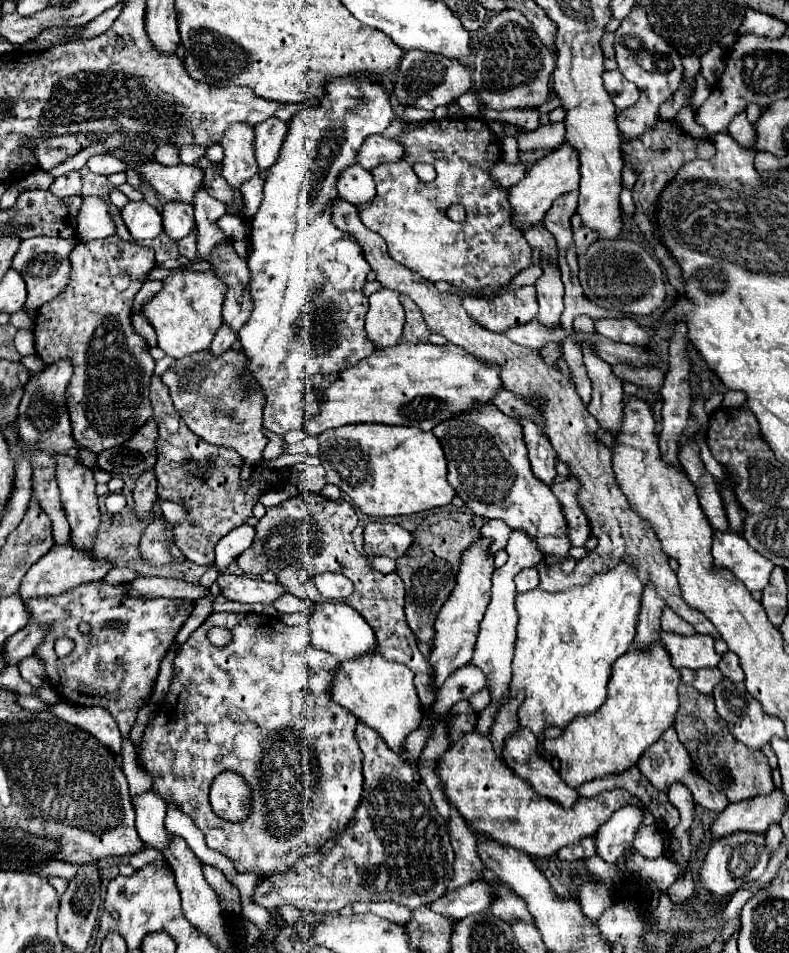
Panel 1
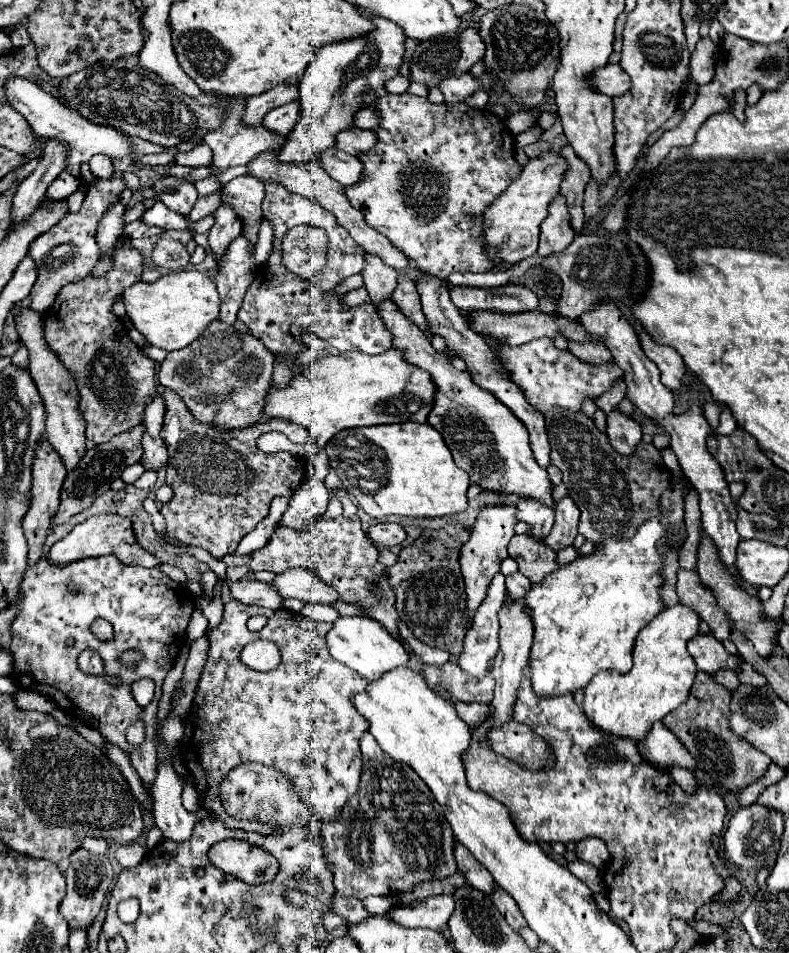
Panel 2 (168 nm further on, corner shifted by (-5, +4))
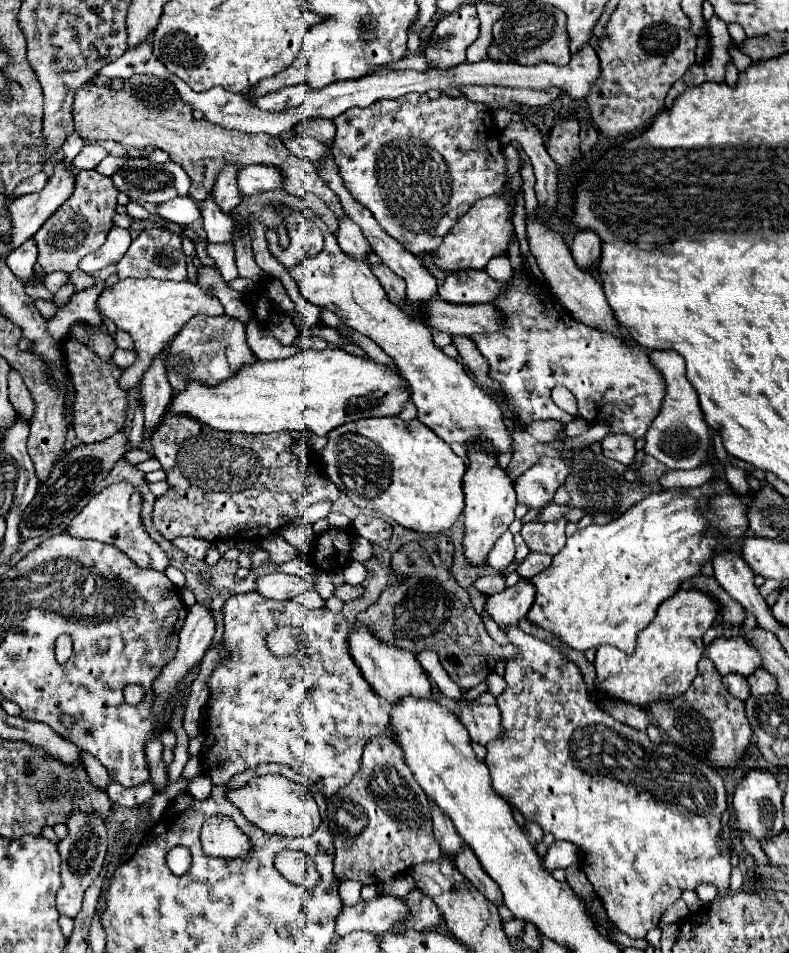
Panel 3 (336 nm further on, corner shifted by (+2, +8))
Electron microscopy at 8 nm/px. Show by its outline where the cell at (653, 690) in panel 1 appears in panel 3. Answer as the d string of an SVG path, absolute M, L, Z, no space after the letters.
M679 590L657 608L651 624L639 632L637 648L631 656L611 646L597 648L595 702L605 698L645 708L651 702L683 694L697 674L697 662L703 656L703 634L713 626L717 614L719 606L711 596L699 590Z

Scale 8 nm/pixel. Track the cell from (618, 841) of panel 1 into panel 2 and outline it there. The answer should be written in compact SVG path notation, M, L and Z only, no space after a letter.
M586 838L576 844L576 856L582 862L590 862L598 870L604 870L610 862L610 854L606 844L600 838Z

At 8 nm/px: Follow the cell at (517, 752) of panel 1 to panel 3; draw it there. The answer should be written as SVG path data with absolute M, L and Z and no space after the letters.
M459 702L459 708L461 708L459 720L467 726L473 742L487 746L491 740L495 740L505 732L501 726L501 714L497 706L469 708L465 702Z

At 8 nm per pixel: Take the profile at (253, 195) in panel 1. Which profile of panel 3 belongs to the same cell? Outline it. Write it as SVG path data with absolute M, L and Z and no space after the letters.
M107 156L101 164L99 164L99 172L101 174L107 174L107 176L111 176L113 172L119 172L119 170L123 170L123 166L125 166L125 160L127 160L127 156L125 158L119 158L119 156Z

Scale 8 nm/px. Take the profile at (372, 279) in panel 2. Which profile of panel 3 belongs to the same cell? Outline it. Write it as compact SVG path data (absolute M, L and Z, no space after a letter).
M349 216L339 220L339 236L337 236L337 240L339 240L341 250L347 256L351 256L353 260L367 260L369 254L373 252L371 246L367 244L367 238L361 232L361 228Z

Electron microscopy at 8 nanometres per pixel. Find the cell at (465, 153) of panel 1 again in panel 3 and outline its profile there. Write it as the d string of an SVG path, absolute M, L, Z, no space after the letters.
M411 92L399 100L377 100L367 108L349 108L333 122L337 136L331 154L345 188L359 204L371 210L389 236L395 236L415 256L431 256L473 202L489 194L499 194L507 182L507 164L499 142L501 130L491 110L485 104L471 102L467 96L441 94L437 100L431 100L427 94Z

